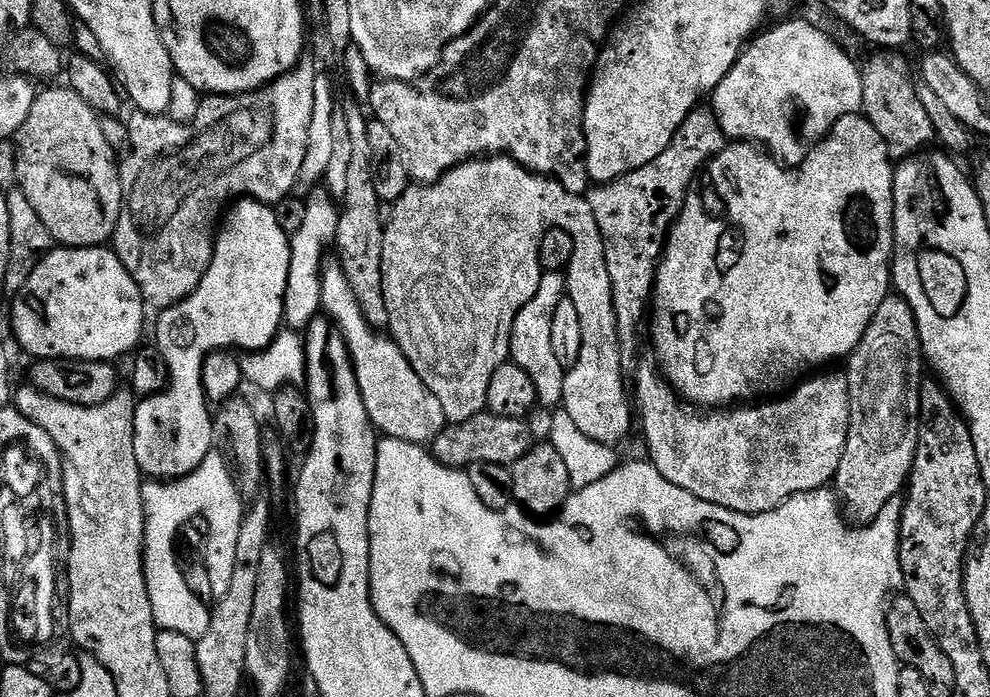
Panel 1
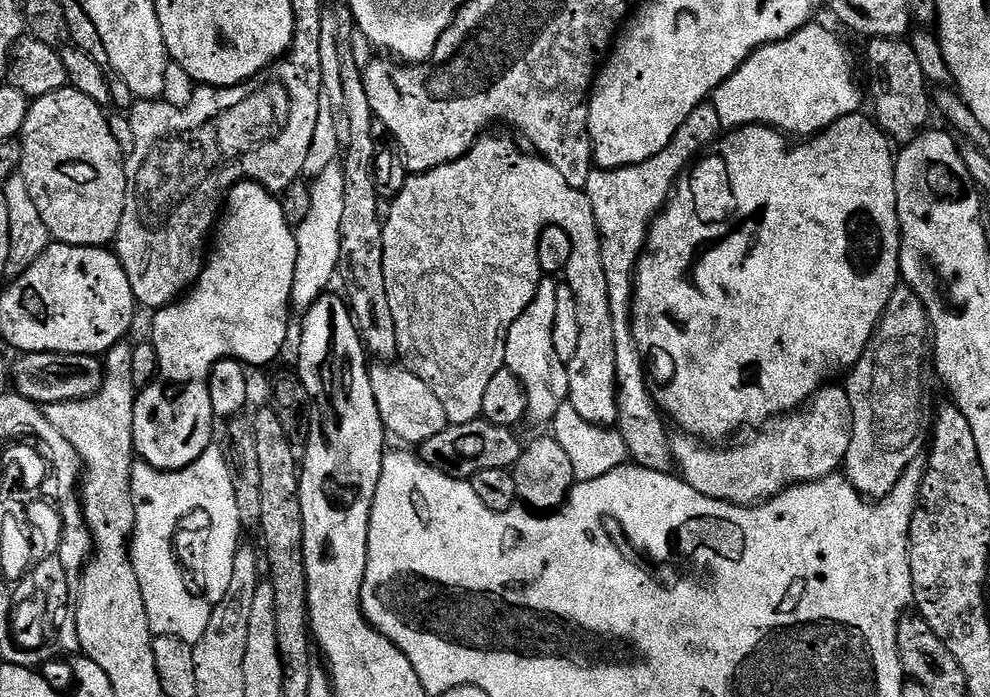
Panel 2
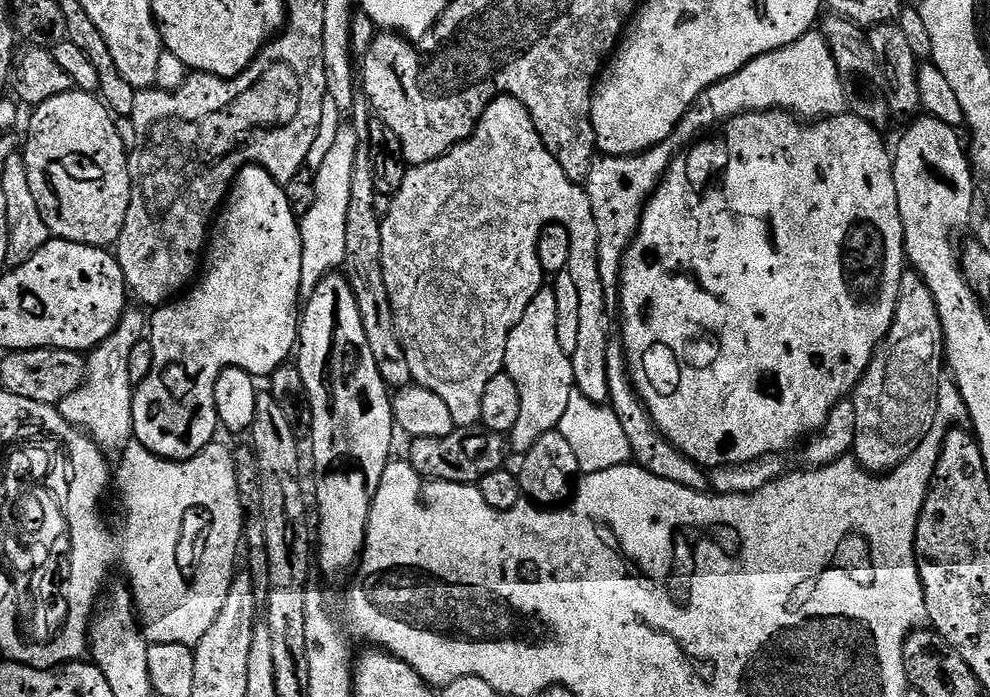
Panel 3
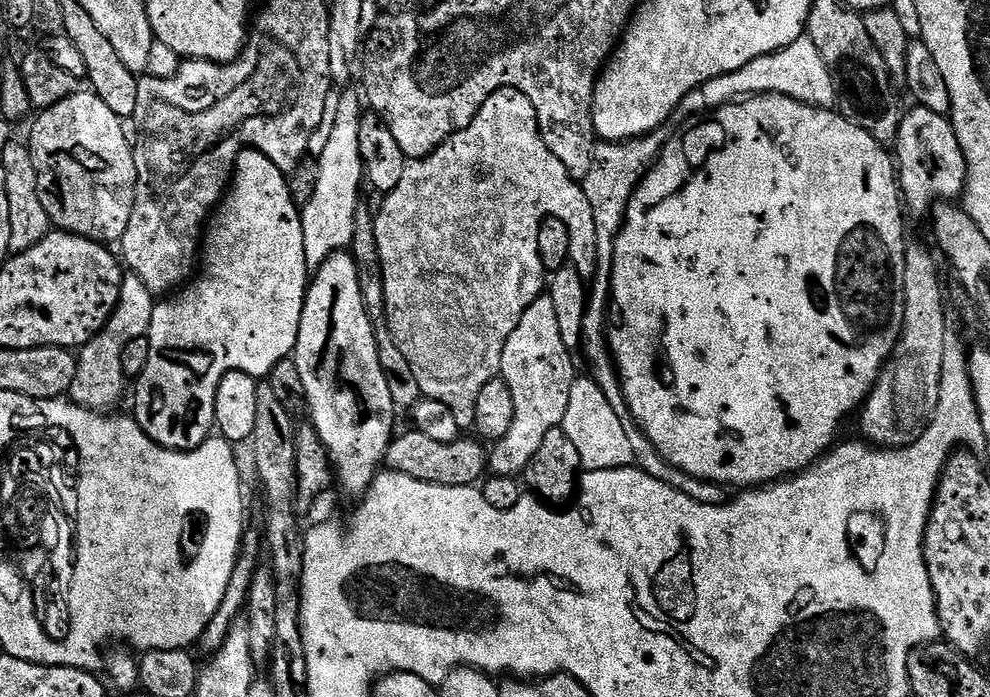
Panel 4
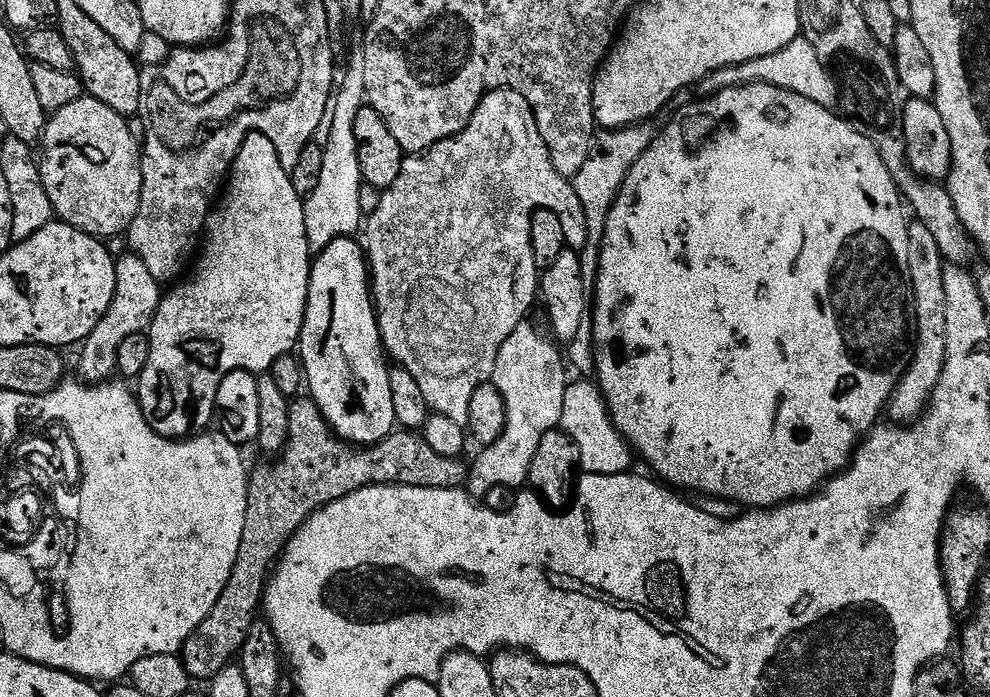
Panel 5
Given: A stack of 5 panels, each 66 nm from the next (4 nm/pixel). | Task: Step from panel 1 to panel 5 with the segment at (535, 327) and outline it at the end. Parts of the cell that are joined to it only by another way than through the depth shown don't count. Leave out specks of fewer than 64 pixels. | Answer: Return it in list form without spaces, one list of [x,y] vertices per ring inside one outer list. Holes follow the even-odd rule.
[[[532,322],[520,324],[518,330],[502,342],[498,362],[494,362],[491,383],[498,386],[506,402],[506,430],[502,430],[502,438],[498,438],[498,442],[481,451],[484,453],[477,458],[476,465],[471,465],[466,488],[473,497],[483,498],[494,486],[516,490],[528,484],[530,462],[534,462],[538,442],[542,442],[551,428],[561,427],[562,404],[570,383],[567,371],[566,356],[557,341],[551,335],[543,336]]]

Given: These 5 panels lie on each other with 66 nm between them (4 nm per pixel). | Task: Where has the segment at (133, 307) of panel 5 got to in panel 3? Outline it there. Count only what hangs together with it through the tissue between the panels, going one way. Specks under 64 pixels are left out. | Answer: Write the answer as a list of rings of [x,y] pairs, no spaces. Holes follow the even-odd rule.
[[[125,311],[124,317],[118,322],[118,326],[97,348],[87,353],[88,377],[70,394],[70,398],[62,398],[58,405],[62,418],[72,427],[80,429],[81,432],[92,437],[101,449],[116,448],[120,450],[133,439],[132,431],[132,393],[134,385],[130,382],[130,354],[134,351],[134,346],[138,346],[140,340],[146,336],[146,316],[140,312]]]

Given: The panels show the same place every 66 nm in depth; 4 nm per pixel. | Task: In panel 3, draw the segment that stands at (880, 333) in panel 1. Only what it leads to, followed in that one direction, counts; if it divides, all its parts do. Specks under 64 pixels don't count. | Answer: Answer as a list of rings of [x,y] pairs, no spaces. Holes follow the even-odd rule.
[[[906,270],[902,286],[898,286],[894,322],[850,396],[858,417],[854,455],[860,467],[873,474],[887,474],[918,450],[936,421],[942,395],[940,371],[945,368],[944,331],[934,294],[918,273]]]

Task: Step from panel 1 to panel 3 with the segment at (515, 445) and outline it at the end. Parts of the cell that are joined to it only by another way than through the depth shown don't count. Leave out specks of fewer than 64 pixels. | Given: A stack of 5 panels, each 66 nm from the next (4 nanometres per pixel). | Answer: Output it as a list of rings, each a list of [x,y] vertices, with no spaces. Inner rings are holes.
[[[483,426],[457,428],[446,438],[415,438],[411,441],[407,459],[412,469],[426,480],[441,480],[451,484],[479,485],[484,476],[505,467],[506,440],[501,433],[490,432]]]

